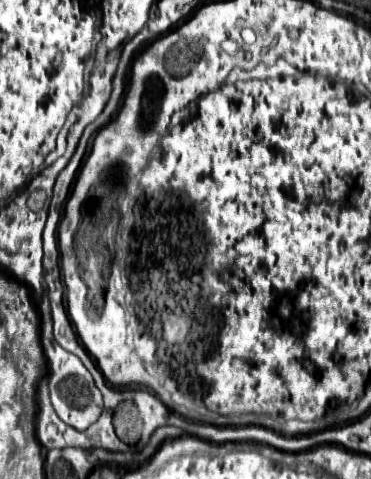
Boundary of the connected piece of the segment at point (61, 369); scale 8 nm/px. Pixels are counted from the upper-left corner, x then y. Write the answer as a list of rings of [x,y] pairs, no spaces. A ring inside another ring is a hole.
[[[42,318],[42,328],[40,328],[40,342],[44,348],[46,364],[48,364],[48,388],[50,388],[50,402],[62,422],[76,430],[86,430],[92,422],[102,412],[102,394],[94,386],[94,380],[90,372],[84,368],[84,364],[70,352],[66,352],[52,336],[52,322],[48,318]],[[76,398],[76,406],[74,406]]]

